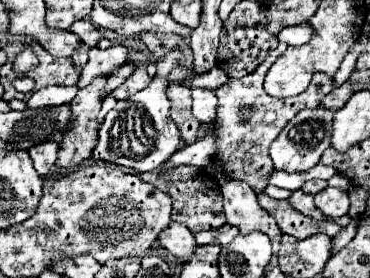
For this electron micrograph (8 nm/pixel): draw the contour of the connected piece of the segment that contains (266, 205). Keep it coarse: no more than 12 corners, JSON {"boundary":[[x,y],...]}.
{"boundary":[[259,193],[259,205],[269,211],[283,233],[297,239],[315,233],[335,237],[335,221],[315,221],[293,209],[289,201]]}

